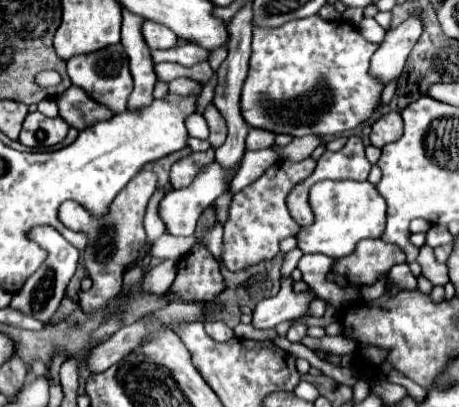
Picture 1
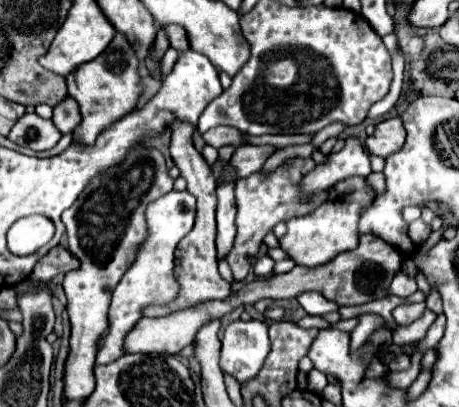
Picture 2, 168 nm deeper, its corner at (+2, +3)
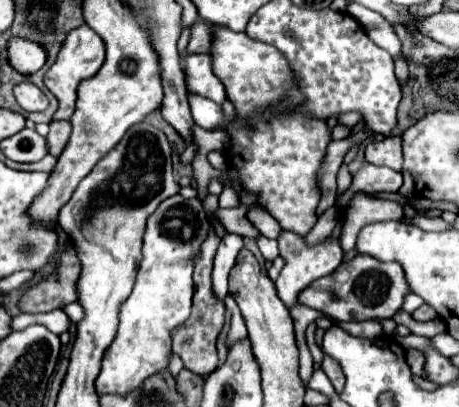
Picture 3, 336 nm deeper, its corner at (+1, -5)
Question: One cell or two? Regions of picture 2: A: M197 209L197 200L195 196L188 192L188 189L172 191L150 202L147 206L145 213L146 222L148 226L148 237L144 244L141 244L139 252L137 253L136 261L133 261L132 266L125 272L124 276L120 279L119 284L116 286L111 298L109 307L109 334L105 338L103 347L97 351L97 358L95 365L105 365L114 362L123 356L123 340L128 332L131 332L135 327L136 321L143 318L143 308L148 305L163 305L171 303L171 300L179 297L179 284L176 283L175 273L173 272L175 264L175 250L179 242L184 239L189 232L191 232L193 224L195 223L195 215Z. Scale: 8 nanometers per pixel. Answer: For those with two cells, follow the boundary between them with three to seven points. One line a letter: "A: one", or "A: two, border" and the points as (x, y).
A: one

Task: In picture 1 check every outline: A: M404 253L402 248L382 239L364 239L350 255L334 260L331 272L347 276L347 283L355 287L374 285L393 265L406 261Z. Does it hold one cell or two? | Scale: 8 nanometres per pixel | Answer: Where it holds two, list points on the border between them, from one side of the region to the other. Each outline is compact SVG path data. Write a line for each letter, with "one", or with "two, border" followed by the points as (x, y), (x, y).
A: one

